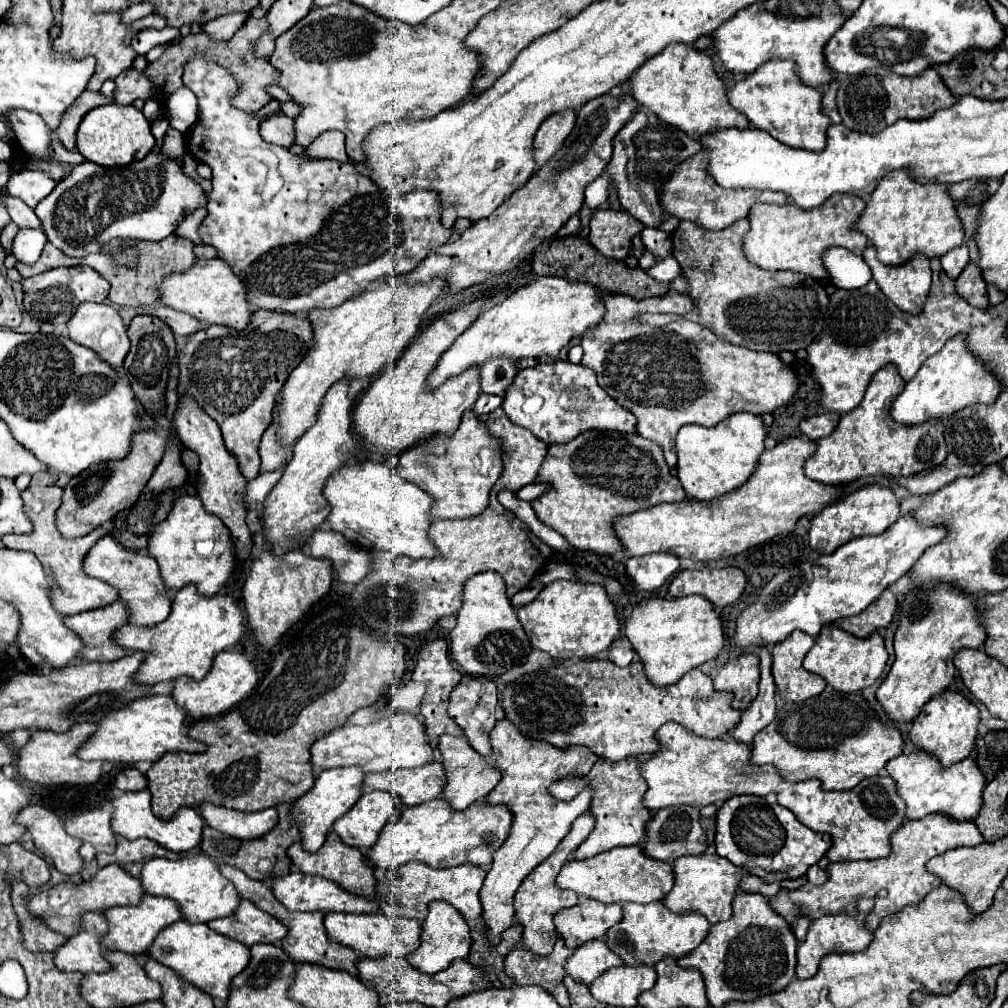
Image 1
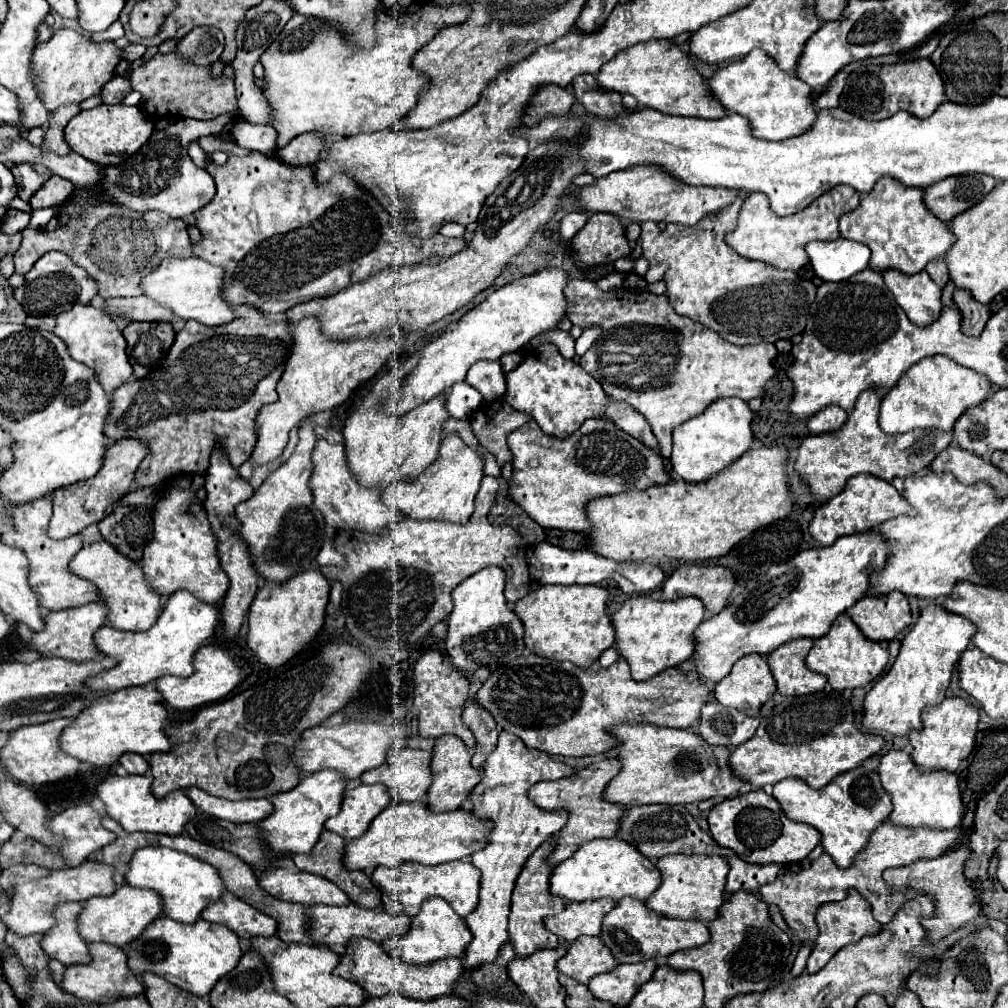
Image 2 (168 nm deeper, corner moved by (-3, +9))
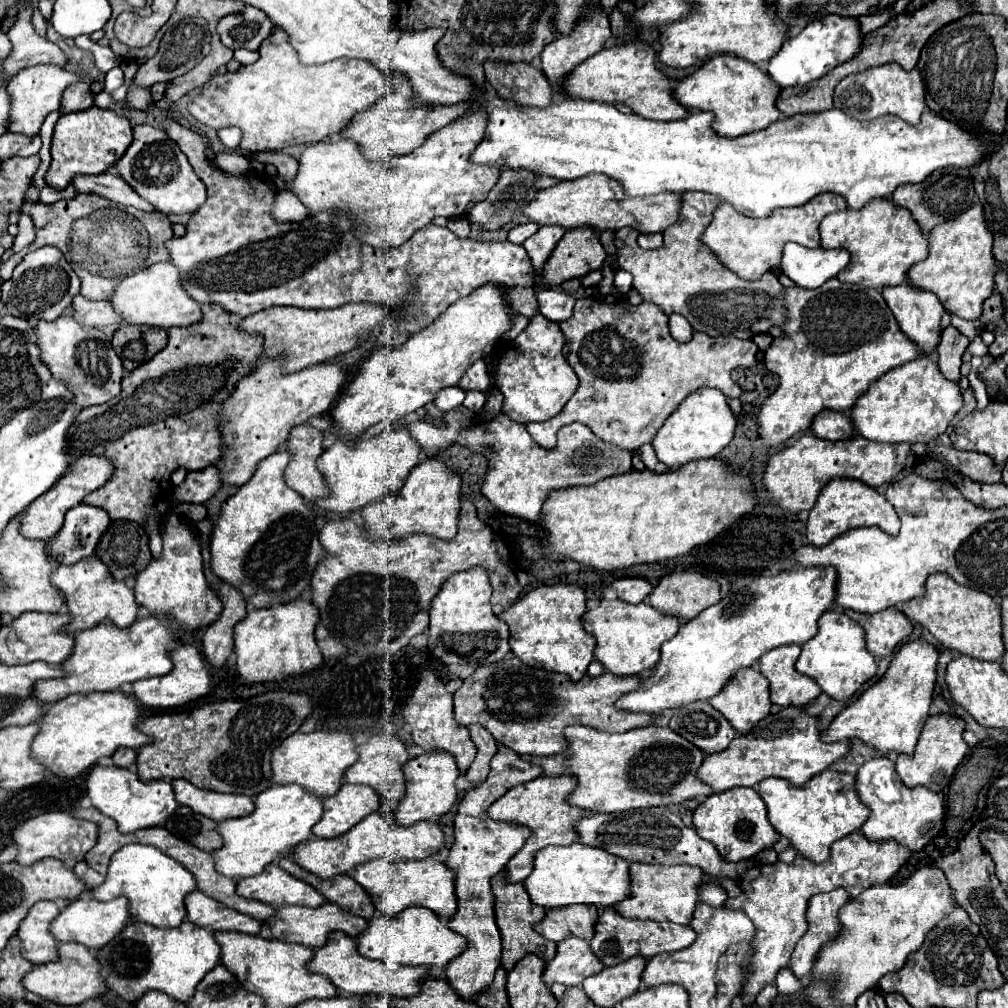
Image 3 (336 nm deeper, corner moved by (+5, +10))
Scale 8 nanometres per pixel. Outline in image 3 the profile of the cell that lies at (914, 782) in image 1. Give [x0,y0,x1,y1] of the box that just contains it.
[856,756,944,852]

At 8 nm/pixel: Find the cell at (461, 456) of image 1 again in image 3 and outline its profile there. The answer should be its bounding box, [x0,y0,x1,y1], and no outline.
[360,458,462,542]

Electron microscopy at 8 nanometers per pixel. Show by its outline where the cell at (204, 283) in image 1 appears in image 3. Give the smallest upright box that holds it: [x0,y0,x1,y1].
[110,262,202,330]

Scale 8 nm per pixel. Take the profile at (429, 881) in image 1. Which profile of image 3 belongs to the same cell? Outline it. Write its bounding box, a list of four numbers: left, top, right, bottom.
[354,858,456,918]

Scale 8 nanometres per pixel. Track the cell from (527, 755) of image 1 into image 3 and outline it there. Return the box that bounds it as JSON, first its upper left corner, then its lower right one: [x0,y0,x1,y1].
[446,746,544,1000]

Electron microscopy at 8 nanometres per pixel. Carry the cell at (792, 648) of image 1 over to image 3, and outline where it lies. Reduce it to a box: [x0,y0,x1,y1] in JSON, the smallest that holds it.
[758,644,820,706]

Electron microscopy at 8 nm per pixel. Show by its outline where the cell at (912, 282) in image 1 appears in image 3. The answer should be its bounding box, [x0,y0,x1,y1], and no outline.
[882,282,944,354]

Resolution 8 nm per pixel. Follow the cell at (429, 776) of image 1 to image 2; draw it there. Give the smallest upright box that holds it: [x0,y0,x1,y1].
[360,749,432,801]

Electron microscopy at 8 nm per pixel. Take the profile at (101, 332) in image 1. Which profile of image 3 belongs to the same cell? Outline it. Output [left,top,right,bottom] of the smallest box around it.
[36,314,124,408]

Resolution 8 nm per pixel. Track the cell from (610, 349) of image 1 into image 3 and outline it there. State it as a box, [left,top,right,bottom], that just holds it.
[528,298,758,450]

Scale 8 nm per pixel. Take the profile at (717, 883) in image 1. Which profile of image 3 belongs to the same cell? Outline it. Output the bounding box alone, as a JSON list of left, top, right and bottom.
[616,864,704,924]

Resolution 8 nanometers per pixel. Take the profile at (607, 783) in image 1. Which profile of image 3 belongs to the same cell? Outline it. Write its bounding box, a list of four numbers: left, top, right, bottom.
[488,774,592,882]

